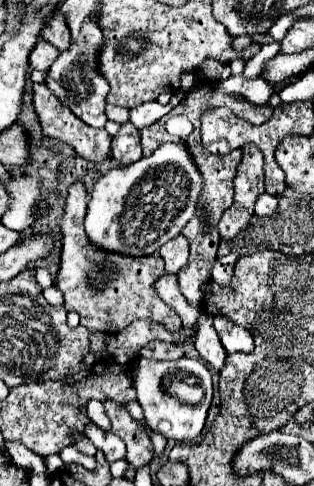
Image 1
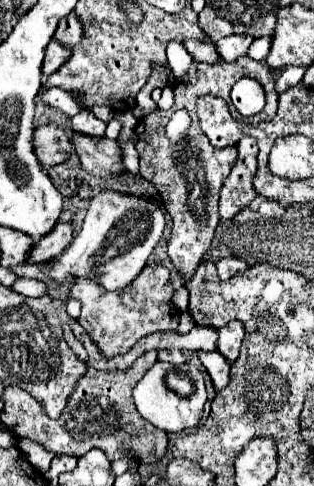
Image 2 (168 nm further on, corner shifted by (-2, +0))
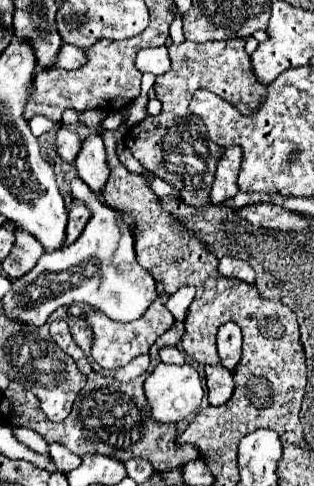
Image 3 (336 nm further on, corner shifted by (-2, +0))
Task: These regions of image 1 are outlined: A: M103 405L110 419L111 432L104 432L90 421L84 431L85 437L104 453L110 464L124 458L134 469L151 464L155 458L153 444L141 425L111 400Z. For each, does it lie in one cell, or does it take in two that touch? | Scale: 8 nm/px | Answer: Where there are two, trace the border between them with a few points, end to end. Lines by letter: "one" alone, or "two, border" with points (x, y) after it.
A: two, border (111, 433), (117, 435), (123, 442), (126, 449), (125, 458)

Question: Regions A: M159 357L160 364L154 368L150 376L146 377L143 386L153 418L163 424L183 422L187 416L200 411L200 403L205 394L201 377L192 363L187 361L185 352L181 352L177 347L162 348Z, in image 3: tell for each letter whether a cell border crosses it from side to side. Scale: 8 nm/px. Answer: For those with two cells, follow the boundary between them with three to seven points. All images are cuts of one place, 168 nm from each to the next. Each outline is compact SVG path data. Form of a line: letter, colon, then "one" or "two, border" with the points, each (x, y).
A: two, border (161, 361), (170, 364), (180, 364), (187, 361)

